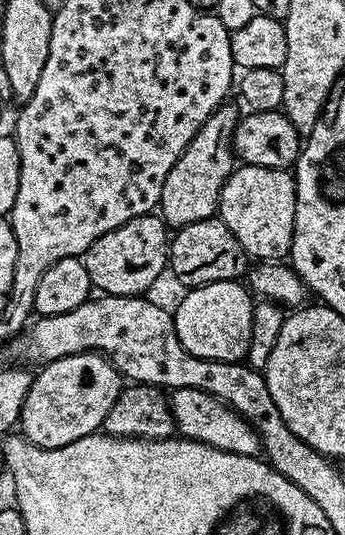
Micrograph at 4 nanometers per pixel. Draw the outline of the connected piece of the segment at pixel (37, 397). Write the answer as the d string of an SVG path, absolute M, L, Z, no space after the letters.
M95 351L59 357L59 361L45 364L33 375L33 384L23 401L20 434L37 447L59 449L100 432L121 395L121 383L123 376Z

